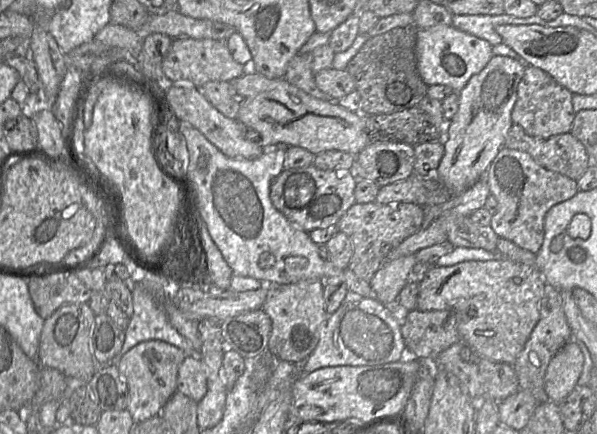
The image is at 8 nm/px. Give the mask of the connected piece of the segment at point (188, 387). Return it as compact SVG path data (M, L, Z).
M186 354L177 375L177 391L199 403L207 393L207 368L198 354Z

